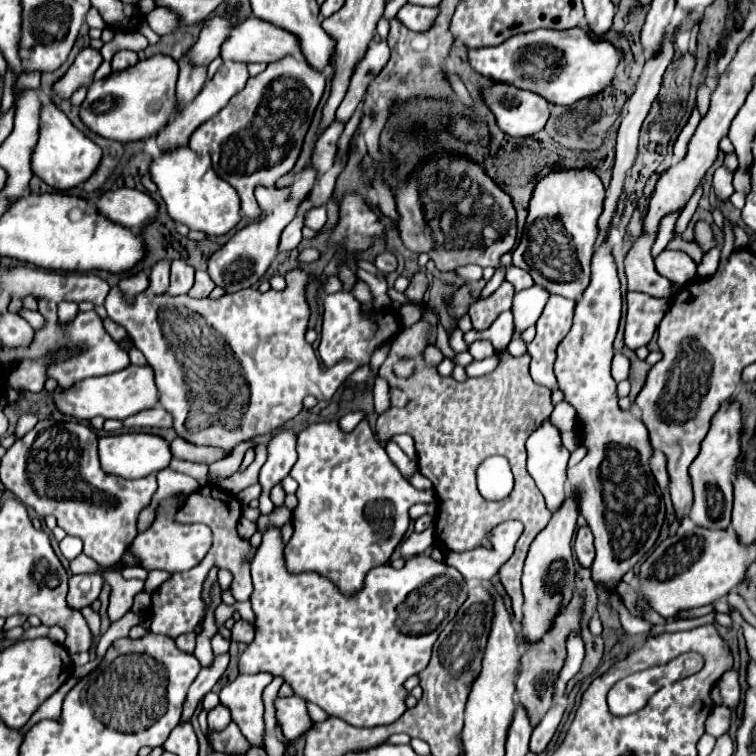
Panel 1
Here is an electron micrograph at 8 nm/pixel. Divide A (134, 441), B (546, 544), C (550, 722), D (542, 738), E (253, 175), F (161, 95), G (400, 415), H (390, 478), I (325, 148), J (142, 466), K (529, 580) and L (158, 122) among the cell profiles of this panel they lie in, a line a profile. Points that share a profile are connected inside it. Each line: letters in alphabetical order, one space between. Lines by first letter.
A J
B K
C D
E
F L
G
H
I

